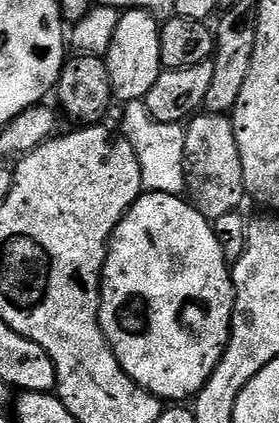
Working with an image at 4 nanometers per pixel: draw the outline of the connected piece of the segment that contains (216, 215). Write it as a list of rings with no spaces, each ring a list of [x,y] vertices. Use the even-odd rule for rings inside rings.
[[[201,111],[189,118],[185,125],[185,193],[211,223],[223,219],[223,215],[238,212],[241,204],[246,204],[243,159],[239,159],[232,116]]]

